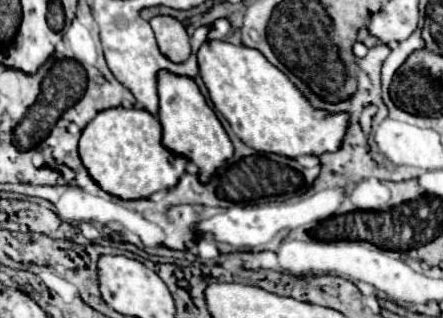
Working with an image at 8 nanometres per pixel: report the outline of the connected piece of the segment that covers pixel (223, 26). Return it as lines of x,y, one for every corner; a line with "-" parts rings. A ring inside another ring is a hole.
221,17
221,19
217,19
217,21
213,23
213,31
209,33
209,39
211,39
211,37
213,37
213,39
223,39
223,37
227,35
227,31
231,31
231,21
225,19
225,17

